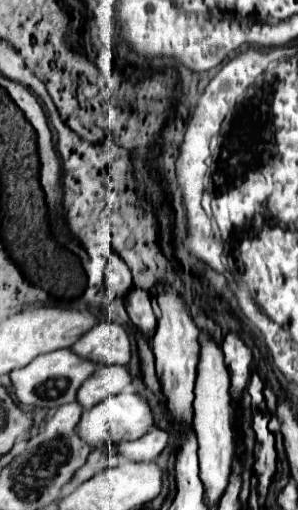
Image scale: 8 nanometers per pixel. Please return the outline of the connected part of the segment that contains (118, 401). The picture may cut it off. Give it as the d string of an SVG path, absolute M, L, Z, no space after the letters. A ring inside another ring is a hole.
M123 389L121 393L97 403L89 411L83 411L75 431L89 447L99 447L99 443L117 445L121 441L135 441L141 435L145 435L145 431L149 431L151 427L153 427L153 415L147 401L141 395L131 393L131 389Z

